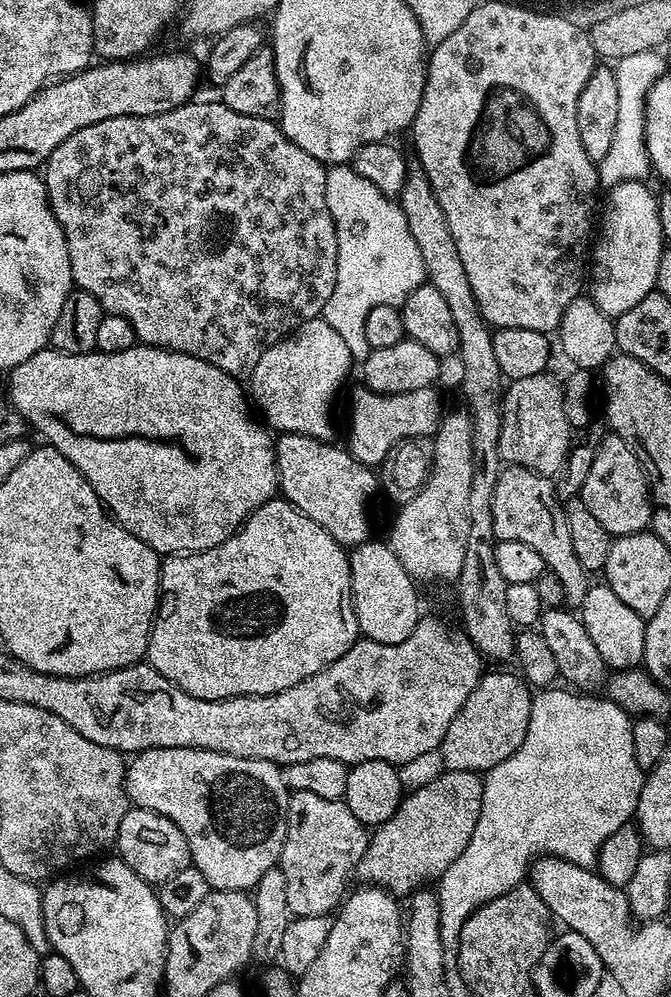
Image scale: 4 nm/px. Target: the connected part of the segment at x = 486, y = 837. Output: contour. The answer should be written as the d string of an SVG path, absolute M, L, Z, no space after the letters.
M549 686L533 695L530 726L526 726L522 746L518 746L506 762L483 773L484 789L478 826L474 826L474 834L470 842L466 842L466 850L450 862L435 889L436 900L440 903L440 937L445 953L455 953L466 918L470 918L470 914L486 902L517 888L529 875L533 860L551 856L591 869L602 842L636 815L638 794L644 785L646 772L634 758L629 713L613 700L595 700L595 695L560 687L564 686Z

